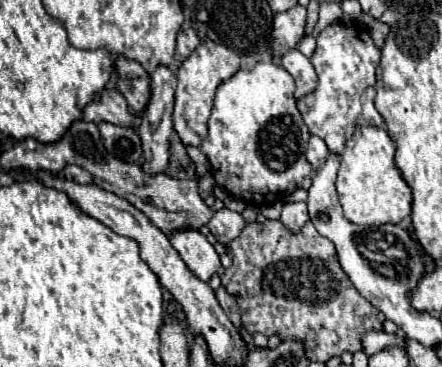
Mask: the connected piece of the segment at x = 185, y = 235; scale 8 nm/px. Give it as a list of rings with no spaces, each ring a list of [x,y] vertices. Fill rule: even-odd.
[[[178,230],[178,234],[170,234],[170,242],[186,262],[186,266],[202,280],[208,282],[212,274],[220,268],[220,258],[214,246],[206,240],[200,230]]]

